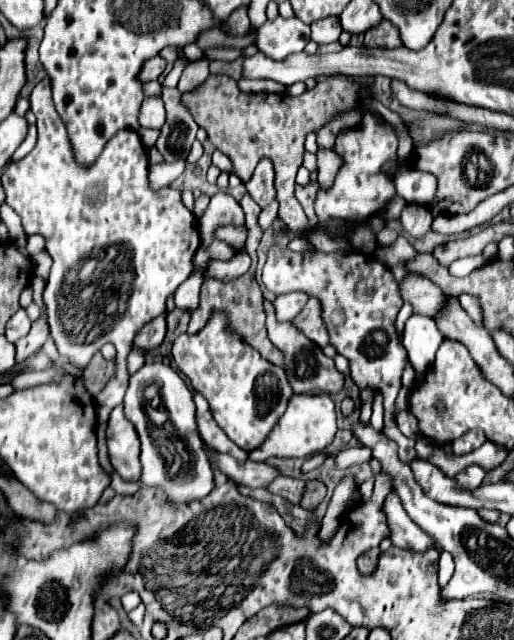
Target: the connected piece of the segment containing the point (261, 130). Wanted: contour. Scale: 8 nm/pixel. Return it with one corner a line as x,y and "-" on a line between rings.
211,74
203,84
199,84
197,88
193,88
191,92
183,92
181,94
181,104
191,112
191,116
195,118
195,122
199,124
199,128
203,128
209,134
209,140
215,148
219,148
233,164
233,172
247,182
257,166
257,162
261,158
269,158
273,162
275,171
274,185
277,190
277,202
279,203
279,218
293,230
293,232
305,232
305,230
313,230
309,228
309,218
305,216
301,204
295,198
296,176
301,162
303,162
303,144
305,144
305,134
307,132
315,132
317,126
321,126
323,122
327,122
333,114
341,112
341,110
351,110
359,106
361,100
361,86
355,82
349,82
345,78
321,78
317,82
317,86
313,90
307,90
305,94
293,98
287,92
283,94
271,94
271,92
259,92
259,94
249,94
249,92
241,92
237,88
237,82
225,74

